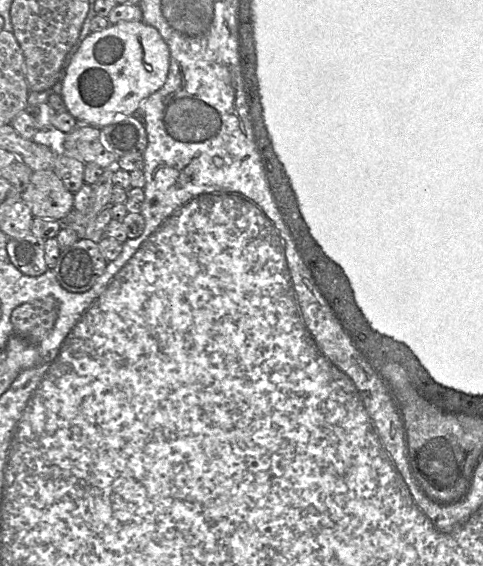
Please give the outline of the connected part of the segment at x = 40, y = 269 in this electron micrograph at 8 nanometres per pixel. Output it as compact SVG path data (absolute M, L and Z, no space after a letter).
M31 232L20 238L9 238L6 249L13 265L25 275L40 276L48 269L45 240Z

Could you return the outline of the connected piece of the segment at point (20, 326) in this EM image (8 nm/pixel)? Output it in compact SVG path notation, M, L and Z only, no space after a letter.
M53 297L23 303L11 315L14 333L34 344L39 344L53 329L59 304Z

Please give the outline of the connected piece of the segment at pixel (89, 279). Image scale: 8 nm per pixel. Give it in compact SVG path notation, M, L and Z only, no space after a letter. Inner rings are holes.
M79 238L74 244L61 250L53 272L64 289L79 293L94 285L107 264L98 242Z

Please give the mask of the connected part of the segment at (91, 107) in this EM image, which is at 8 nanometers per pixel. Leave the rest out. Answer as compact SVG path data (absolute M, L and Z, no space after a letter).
M122 21L110 24L104 30L91 32L81 42L66 69L61 97L65 102L67 112L79 124L103 128L116 119L135 114L143 101L164 85L169 65L169 47L156 28L143 21Z

